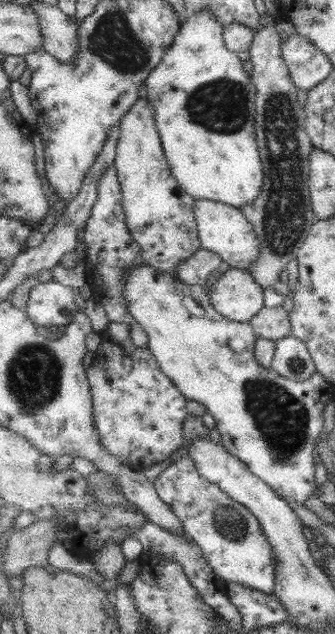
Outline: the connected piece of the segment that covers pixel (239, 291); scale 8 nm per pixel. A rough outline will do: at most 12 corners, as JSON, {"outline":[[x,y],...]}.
{"outline":[[231,268],[210,288],[215,308],[250,322],[265,288],[249,269]]}

